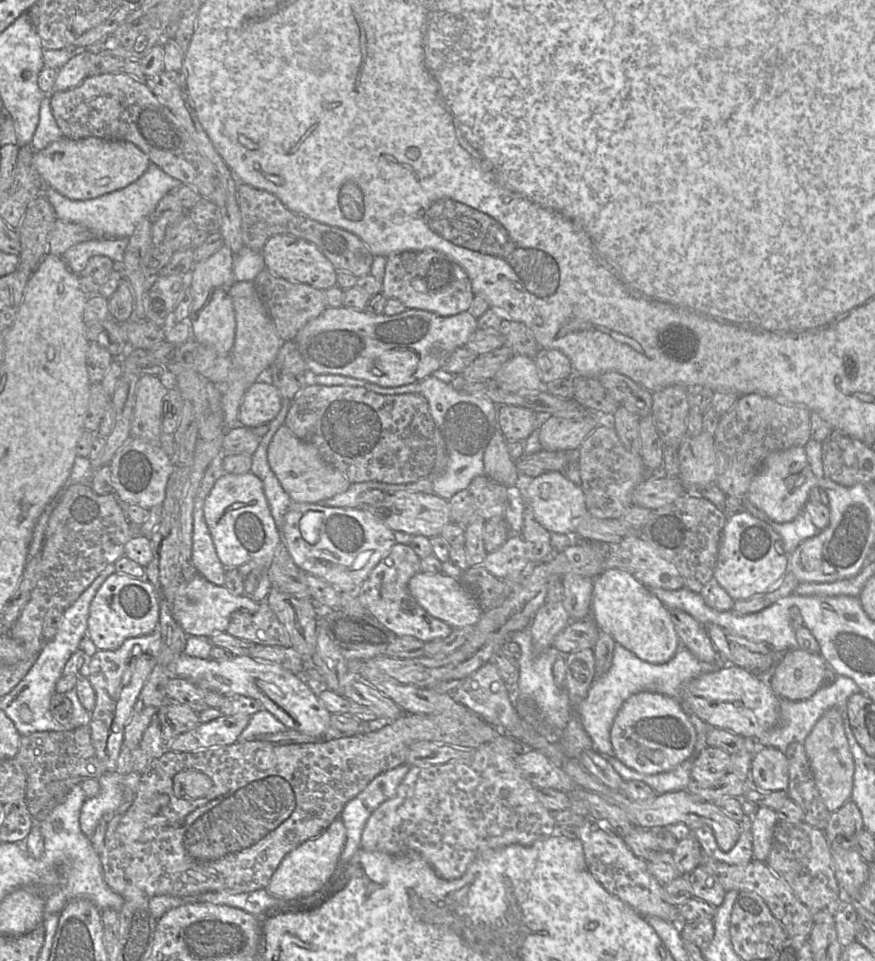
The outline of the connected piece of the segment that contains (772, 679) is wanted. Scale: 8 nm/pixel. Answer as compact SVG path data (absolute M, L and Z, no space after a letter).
M797 648L783 653L782 659L764 677L779 697L801 701L819 689L827 667L820 653L812 654Z

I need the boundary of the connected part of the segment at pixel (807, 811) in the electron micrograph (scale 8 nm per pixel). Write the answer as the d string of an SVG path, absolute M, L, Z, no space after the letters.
M792 742L784 754L789 763L789 798L803 810L803 822L824 831L831 813L821 799L804 745Z

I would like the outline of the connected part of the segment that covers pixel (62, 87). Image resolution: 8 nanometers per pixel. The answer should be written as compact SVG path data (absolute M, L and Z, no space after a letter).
M85 48L75 49L74 56L57 70L51 93L66 91L80 85L89 76L92 54Z

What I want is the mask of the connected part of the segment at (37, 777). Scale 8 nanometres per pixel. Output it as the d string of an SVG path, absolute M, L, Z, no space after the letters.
M80 726L69 731L43 731L21 736L19 750L14 757L23 768L26 784L26 803L34 818L50 805L48 785L57 780L79 781L98 779L106 773L105 766L99 760L91 739L90 726Z

